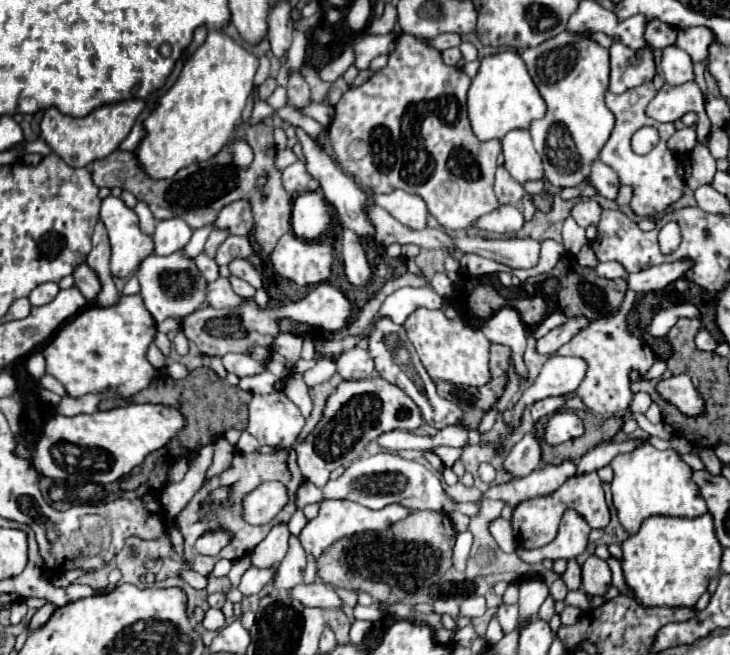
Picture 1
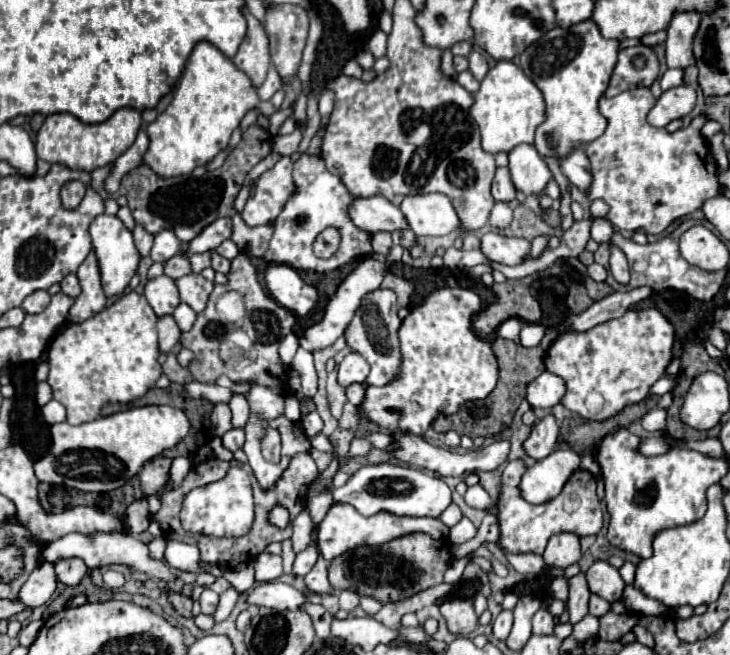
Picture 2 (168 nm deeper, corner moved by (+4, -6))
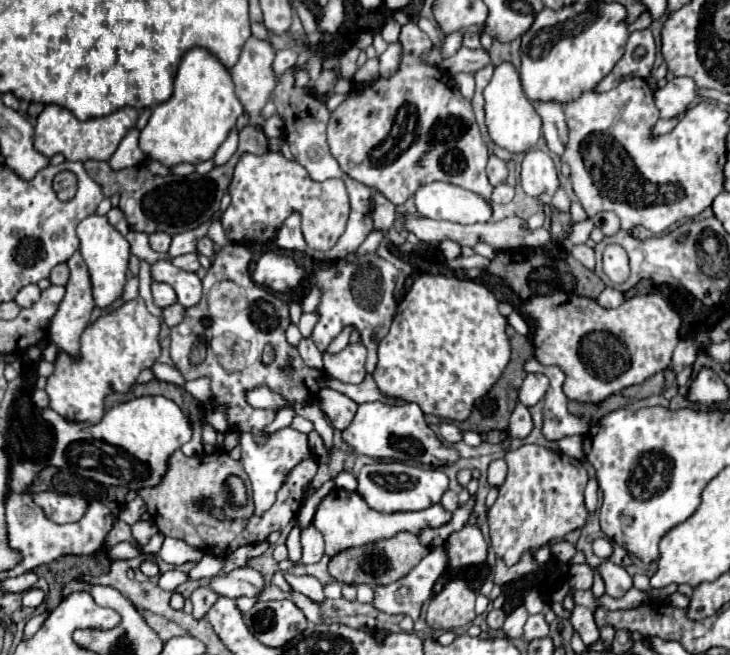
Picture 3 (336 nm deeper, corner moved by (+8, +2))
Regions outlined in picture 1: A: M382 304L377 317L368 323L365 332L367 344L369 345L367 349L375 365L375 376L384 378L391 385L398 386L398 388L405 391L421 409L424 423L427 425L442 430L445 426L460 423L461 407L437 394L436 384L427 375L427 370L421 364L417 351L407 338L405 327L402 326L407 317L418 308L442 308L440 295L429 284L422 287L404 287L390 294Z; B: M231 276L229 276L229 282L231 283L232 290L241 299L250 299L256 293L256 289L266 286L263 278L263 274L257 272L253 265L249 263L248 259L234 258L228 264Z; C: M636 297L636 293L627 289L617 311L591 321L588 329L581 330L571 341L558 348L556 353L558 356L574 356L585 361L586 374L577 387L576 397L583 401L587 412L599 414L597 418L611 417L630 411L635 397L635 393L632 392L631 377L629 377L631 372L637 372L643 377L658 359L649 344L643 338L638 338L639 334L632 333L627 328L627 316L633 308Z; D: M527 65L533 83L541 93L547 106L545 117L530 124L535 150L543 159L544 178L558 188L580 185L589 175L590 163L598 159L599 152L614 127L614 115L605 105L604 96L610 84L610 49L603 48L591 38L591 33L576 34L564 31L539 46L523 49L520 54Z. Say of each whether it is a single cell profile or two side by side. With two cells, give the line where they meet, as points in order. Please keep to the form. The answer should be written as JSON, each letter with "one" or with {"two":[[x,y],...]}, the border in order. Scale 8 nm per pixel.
{"A":{"two":[[377,316],[386,315],[401,325]]},"B":{"two":[[231,275],[234,274],[244,279],[256,288]]},"C":"one","D":"one"}

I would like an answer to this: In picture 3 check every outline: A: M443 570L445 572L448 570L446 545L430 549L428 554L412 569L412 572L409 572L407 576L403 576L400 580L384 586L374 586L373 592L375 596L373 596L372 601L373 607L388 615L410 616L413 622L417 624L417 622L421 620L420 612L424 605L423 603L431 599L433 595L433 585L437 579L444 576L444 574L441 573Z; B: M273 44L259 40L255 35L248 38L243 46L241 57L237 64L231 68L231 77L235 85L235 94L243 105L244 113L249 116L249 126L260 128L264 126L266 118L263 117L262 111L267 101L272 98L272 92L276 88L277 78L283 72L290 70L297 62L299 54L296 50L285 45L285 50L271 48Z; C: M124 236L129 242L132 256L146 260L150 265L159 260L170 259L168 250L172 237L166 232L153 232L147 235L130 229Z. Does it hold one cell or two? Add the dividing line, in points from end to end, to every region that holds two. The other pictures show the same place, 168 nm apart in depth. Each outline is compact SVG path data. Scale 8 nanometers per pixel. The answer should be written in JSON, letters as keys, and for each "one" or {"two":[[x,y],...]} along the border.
{"A":"one","B":{"two":[[277,48],[272,61],[272,70],[276,75]]},"C":{"two":[[148,235],[148,244],[155,251],[167,253]]}}

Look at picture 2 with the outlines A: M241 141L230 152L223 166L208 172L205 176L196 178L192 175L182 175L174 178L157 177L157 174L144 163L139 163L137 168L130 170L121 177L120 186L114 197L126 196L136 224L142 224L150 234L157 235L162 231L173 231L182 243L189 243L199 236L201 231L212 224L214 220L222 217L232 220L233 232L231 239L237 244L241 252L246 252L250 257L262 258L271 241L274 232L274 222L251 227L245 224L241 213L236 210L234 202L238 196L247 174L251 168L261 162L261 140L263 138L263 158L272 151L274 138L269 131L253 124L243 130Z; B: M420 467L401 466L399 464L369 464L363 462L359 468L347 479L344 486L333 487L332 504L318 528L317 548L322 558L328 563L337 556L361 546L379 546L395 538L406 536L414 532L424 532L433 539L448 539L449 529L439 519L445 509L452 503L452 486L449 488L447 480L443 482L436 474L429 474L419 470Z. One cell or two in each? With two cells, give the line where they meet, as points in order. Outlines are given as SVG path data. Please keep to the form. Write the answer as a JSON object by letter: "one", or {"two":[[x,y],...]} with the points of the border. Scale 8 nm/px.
{"A":"one","B":{"two":[[334,503],[348,503],[366,516],[378,511],[389,511],[397,515],[437,519]]}}

